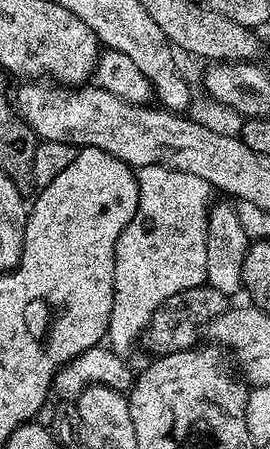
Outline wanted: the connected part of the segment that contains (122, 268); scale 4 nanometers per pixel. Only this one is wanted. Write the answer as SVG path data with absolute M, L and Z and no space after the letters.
M141 166L135 175L140 185L138 208L134 220L118 236L114 304L106 335L107 345L121 356L128 356L138 346L154 312L165 300L186 288L205 285L208 211L214 195L206 180L165 166Z

